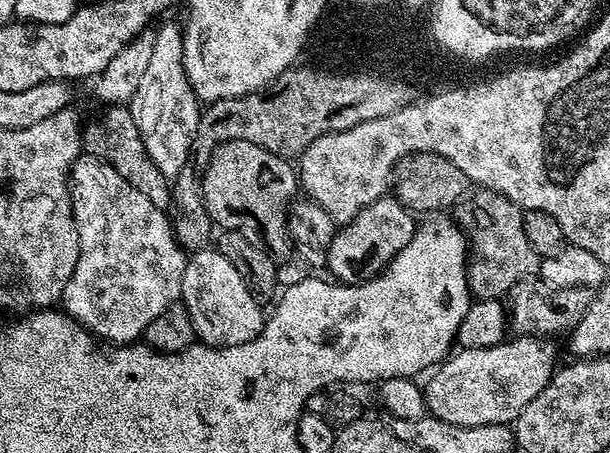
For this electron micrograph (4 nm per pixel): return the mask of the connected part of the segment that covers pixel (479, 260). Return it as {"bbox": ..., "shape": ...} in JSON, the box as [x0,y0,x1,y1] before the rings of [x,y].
{"bbox":[459,187,541,299],"shape":[[[480,187],[474,188],[468,199],[469,213],[459,217],[459,224],[467,238],[469,292],[477,299],[504,298],[512,293],[515,283],[540,270],[541,258],[523,231],[525,215],[518,205],[495,191]]]}

